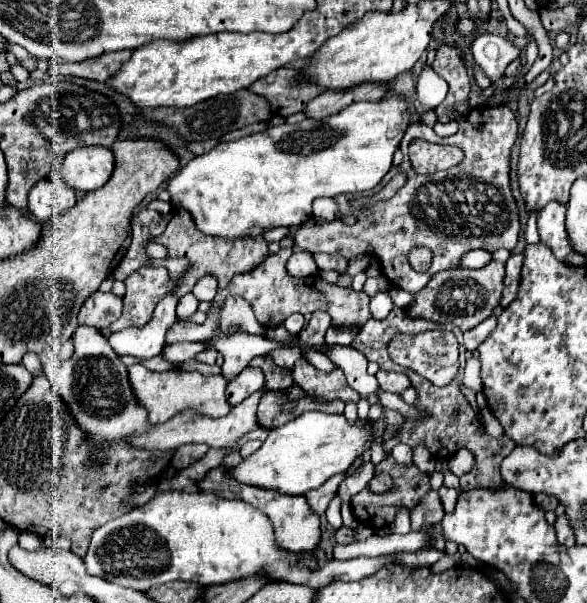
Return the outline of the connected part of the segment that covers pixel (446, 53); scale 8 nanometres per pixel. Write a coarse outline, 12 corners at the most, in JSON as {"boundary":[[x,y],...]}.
{"boundary":[[437,48],[433,70],[449,84],[435,114],[453,112],[467,100],[471,80],[461,48]]}

